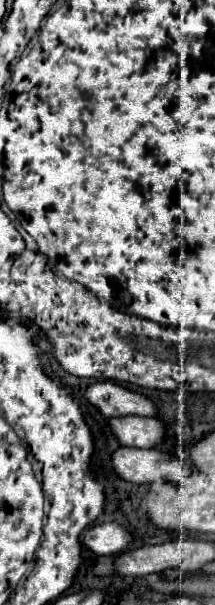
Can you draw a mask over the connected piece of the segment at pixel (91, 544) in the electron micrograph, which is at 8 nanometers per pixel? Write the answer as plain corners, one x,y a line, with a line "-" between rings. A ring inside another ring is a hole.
118,522
94,524
82,532
82,544
100,556
118,556
132,542
132,534

